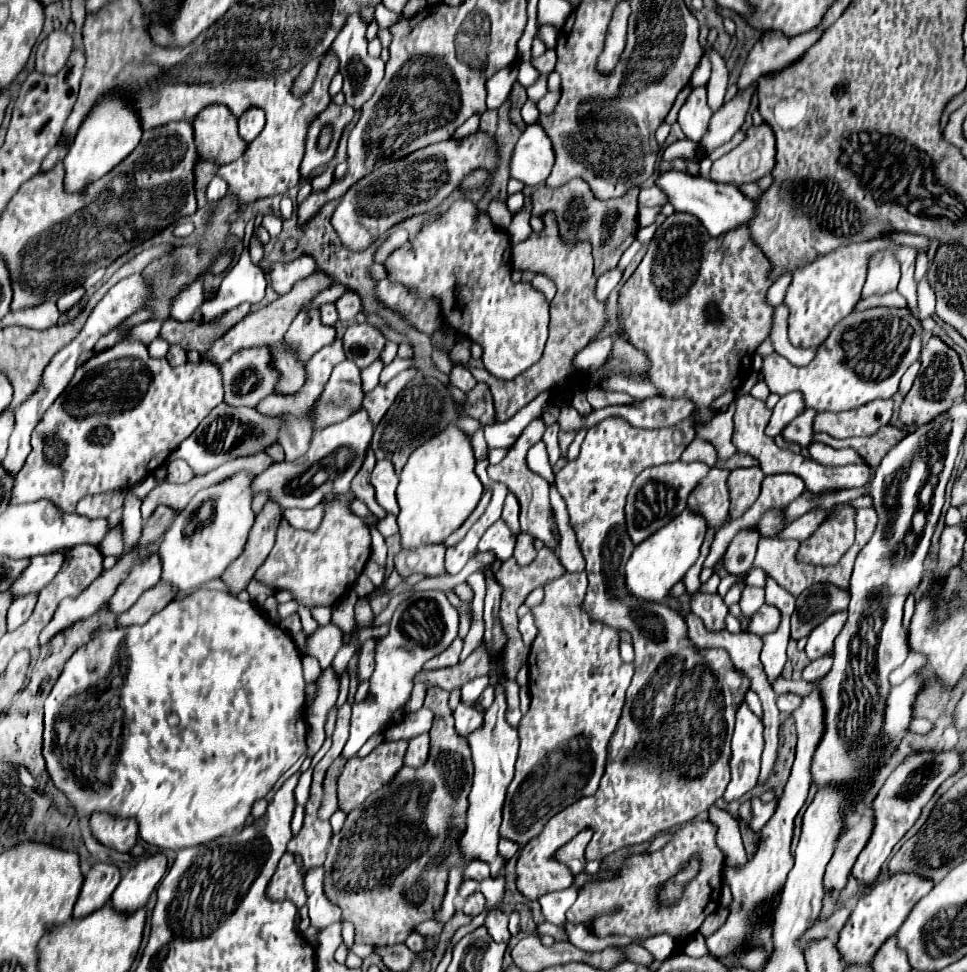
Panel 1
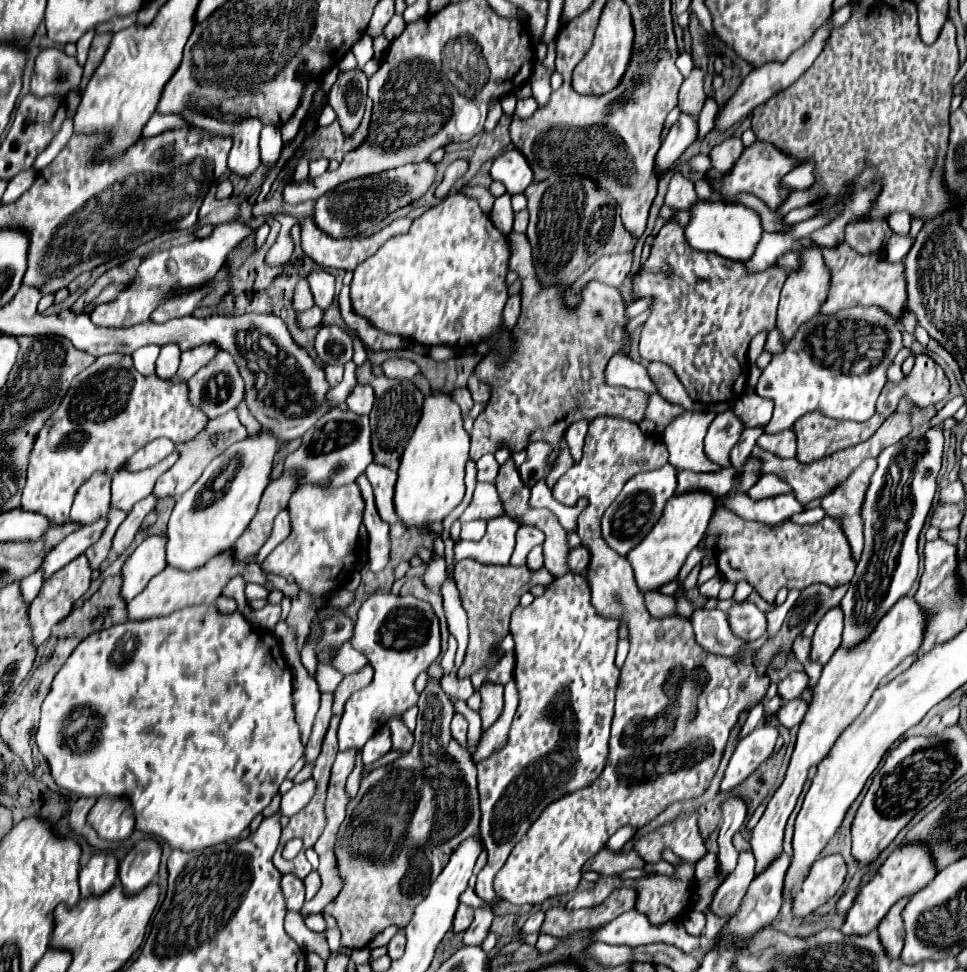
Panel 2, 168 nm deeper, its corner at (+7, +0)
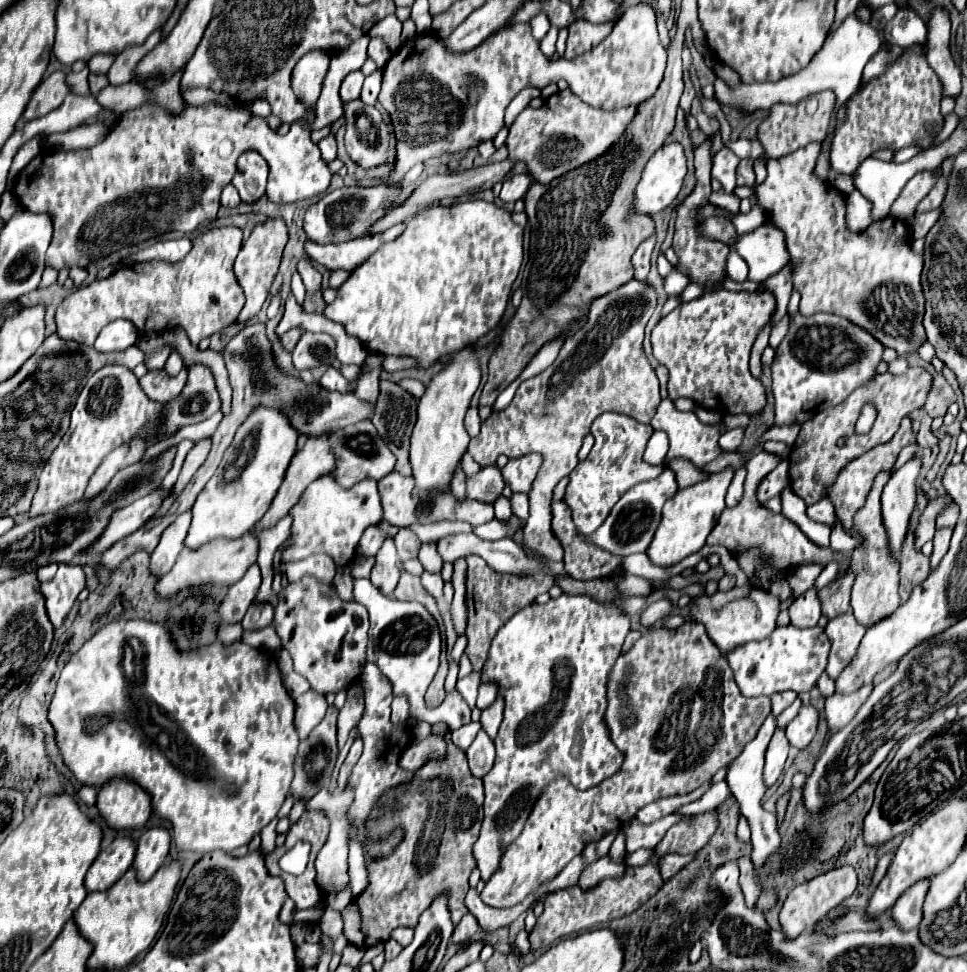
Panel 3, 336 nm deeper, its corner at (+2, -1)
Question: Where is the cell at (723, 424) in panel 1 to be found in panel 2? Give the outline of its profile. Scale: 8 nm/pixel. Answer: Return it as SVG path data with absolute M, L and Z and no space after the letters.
M658 393L650 395L648 407L646 407L646 419L652 419L658 423L658 431L662 431L676 415L680 415L684 409L670 405L668 401L664 401Z

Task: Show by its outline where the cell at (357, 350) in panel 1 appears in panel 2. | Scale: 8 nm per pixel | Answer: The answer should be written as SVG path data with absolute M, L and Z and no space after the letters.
M334 325L320 327L314 339L316 361L322 365L344 365L352 361L352 337Z

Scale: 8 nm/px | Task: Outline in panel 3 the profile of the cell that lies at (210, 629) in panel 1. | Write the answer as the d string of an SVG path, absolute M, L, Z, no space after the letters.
M145 620L111 622L71 656L57 682L57 692L49 706L49 722L55 728L55 744L61 752L63 764L83 786L101 788L113 776L125 776L137 782L151 796L153 814L171 822L175 846L179 850L193 850L201 854L217 848L231 852L243 844L249 844L251 838L277 816L293 780L293 764L299 746L299 736L295 728L295 702L283 686L281 672L273 654L251 648L243 642L233 642L225 646L219 640L209 644L209 648L201 648L201 652L177 652L177 648L173 648L173 640L169 640L169 628L165 628L165 624Z

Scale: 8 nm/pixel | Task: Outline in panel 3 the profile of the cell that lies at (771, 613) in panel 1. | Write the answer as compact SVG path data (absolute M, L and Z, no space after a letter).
M733 588L729 592L717 592L715 596L699 596L693 606L693 620L707 628L709 638L721 650L745 644L751 640L763 640L775 630L775 618L779 614L779 600L765 590Z

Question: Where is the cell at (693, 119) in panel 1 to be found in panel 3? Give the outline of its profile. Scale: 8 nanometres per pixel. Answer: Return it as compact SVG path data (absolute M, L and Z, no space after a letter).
M679 142L663 144L651 156L651 160L647 162L647 166L643 170L643 176L641 176L641 182L635 188L635 202L633 202L635 214L649 214L651 216L651 214L661 212L663 208L667 208L675 200L675 196L679 194L685 172L687 172L687 166L685 166L685 150L683 150L683 146Z

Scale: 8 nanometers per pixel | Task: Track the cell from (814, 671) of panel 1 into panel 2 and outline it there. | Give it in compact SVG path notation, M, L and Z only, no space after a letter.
M804 671L790 673L786 679L778 683L778 695L780 699L790 701L790 699L796 699L806 687L808 687L808 675Z

